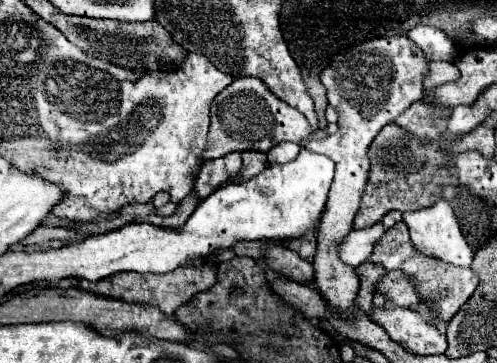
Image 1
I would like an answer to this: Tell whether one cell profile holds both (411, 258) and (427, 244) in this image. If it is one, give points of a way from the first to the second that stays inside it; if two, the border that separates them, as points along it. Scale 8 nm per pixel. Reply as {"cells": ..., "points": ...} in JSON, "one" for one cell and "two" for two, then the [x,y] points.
{"cells":"two","points":[[403,221],[408,225],[409,235],[416,250],[419,250],[426,256],[449,262],[454,266],[471,267]]}

